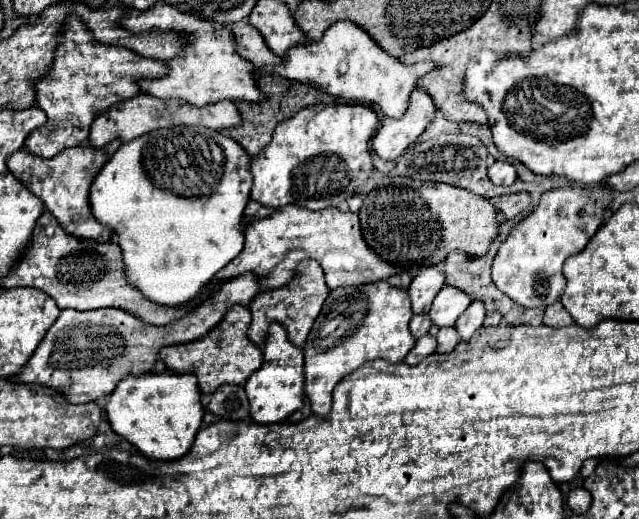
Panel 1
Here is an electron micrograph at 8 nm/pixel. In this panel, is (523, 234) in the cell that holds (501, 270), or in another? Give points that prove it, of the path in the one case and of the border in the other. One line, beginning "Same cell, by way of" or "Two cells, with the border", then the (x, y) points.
Same cell, by way of (515, 253)

